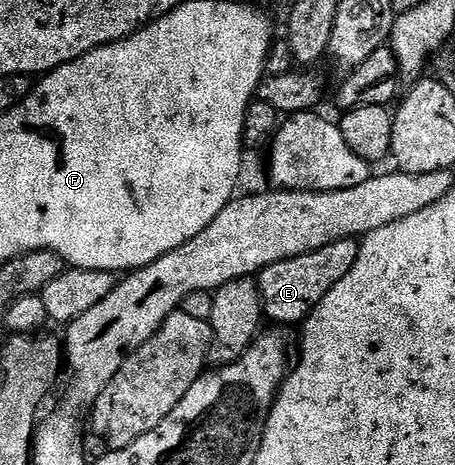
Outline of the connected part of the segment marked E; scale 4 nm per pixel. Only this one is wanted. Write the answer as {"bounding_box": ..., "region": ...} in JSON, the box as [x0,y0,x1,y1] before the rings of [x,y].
{"bounding_box":[258,237,360,326],"region":[[[347,237],[341,241],[330,243],[316,253],[298,255],[294,259],[286,259],[266,267],[258,275],[260,286],[260,302],[264,305],[264,316],[269,322],[277,321],[280,325],[299,326],[305,317],[309,317],[312,309],[325,295],[354,267],[354,259],[360,254],[360,241]]]}

